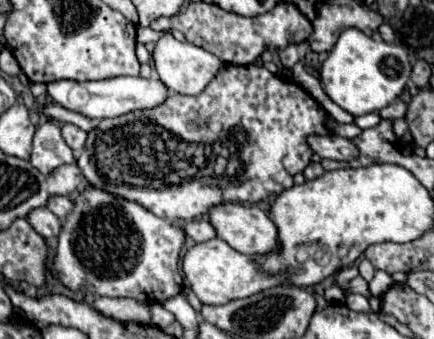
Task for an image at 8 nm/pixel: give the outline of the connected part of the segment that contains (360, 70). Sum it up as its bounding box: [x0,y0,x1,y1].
[321,28,411,116]

